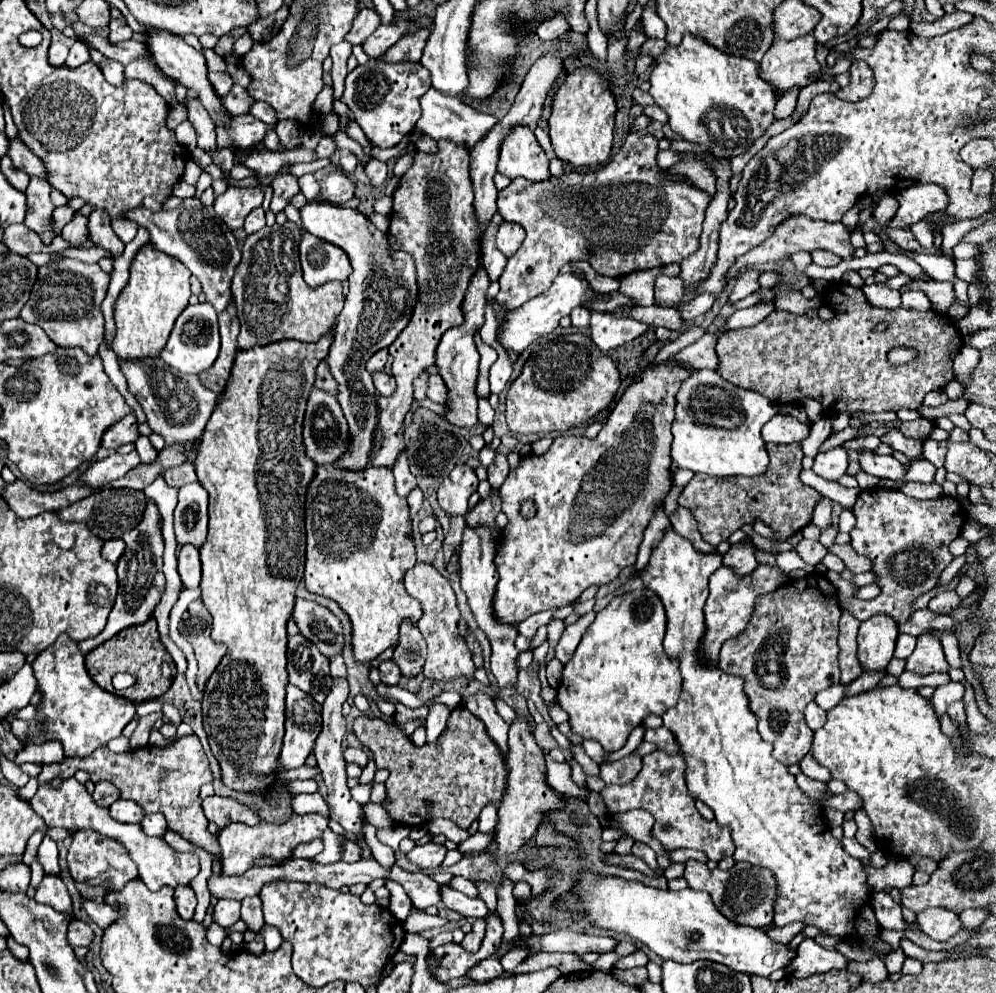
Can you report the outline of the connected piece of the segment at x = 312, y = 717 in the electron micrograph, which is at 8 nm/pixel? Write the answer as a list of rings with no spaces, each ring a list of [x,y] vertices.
[[[286,685],[286,737],[280,763],[286,769],[304,765],[322,727],[322,707],[304,691]]]

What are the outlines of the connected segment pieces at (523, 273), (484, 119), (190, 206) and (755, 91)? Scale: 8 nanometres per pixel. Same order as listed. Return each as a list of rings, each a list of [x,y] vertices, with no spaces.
[[[630,132],[620,151],[604,167],[588,173],[564,171],[560,177],[550,177],[546,181],[528,181],[518,177],[510,181],[506,189],[498,191],[498,213],[504,221],[520,223],[526,231],[522,247],[508,259],[498,281],[500,291],[494,297],[494,309],[498,315],[502,311],[514,311],[526,303],[526,299],[546,291],[560,269],[570,261],[588,261],[598,275],[624,277],[632,271],[680,263],[698,251],[704,213],[712,197],[688,181],[666,181],[662,167],[656,165],[658,152],[658,140],[653,135]]]
[[[430,89],[424,97],[422,97],[422,117],[416,123],[416,129],[424,131],[426,135],[430,135],[434,141],[450,141],[456,145],[464,145],[466,149],[472,149],[480,139],[486,137],[486,133],[498,123],[496,117],[486,115],[486,113],[478,113],[474,107],[470,107],[468,103],[464,103],[458,97],[448,97],[442,95],[440,91]]]
[[[190,197],[184,199],[180,207],[174,209],[150,211],[146,207],[136,207],[132,211],[126,211],[124,219],[136,221],[150,233],[150,241],[156,249],[184,263],[190,269],[190,273],[198,277],[206,293],[206,301],[210,301],[210,305],[214,305],[216,311],[224,311],[228,307],[228,303],[232,301],[230,283],[236,265],[240,263],[240,249],[236,245],[232,231],[226,227],[226,223],[222,223],[222,219],[218,219],[212,207],[202,205],[198,197]]]
[[[684,33],[680,45],[666,47],[662,55],[656,57],[656,63],[650,71],[650,91],[648,91],[656,105],[660,105],[668,113],[668,125],[672,131],[676,131],[686,141],[700,141],[702,145],[712,147],[714,141],[714,155],[716,157],[734,157],[744,153],[756,141],[764,135],[766,127],[774,121],[774,107],[776,107],[776,95],[774,89],[768,87],[766,81],[758,77],[758,63],[734,57],[728,53],[722,53],[714,49],[706,39],[700,39],[692,33]]]

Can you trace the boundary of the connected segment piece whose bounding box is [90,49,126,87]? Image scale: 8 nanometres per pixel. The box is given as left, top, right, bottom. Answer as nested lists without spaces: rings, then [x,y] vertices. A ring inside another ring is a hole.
[[[90,49],[90,55],[92,55],[92,61],[100,67],[100,71],[104,73],[104,77],[106,77],[106,81],[108,83],[112,83],[112,85],[116,85],[116,87],[120,87],[120,85],[124,85],[124,65],[122,63],[114,63],[112,59],[106,59],[106,57],[102,57],[102,53],[96,53],[94,49]]]

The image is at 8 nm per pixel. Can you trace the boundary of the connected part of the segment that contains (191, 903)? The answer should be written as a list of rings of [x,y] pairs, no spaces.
[[[190,885],[186,887],[176,887],[174,891],[174,901],[176,901],[176,911],[184,921],[190,921],[196,909],[196,895]]]

